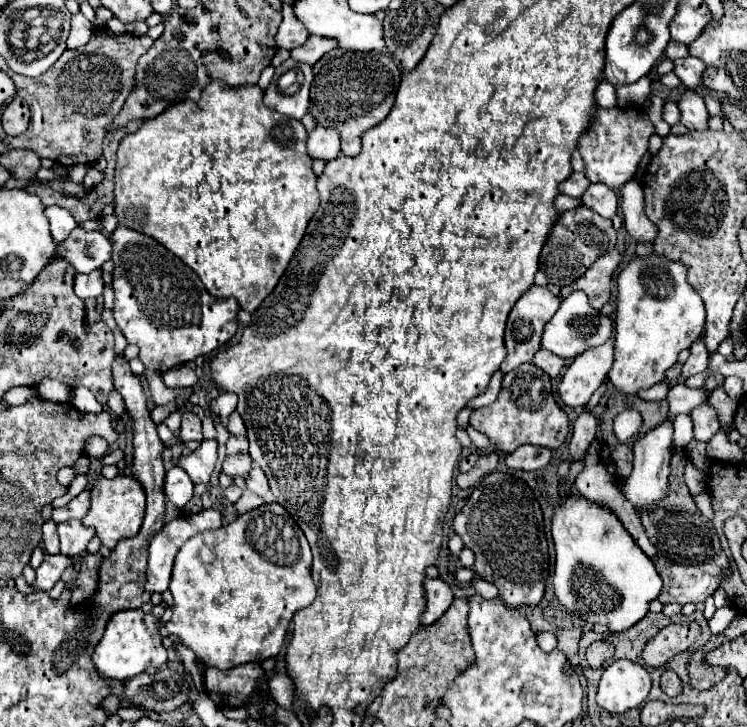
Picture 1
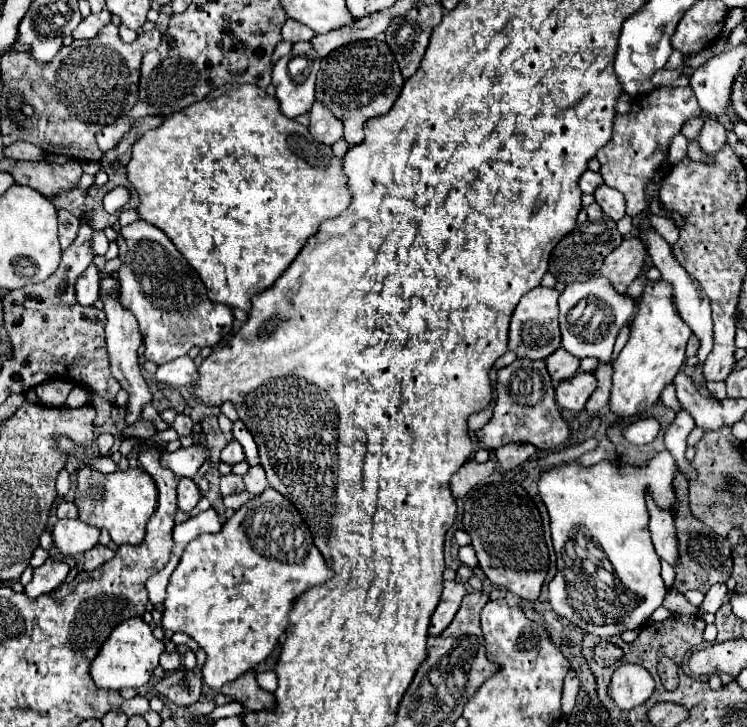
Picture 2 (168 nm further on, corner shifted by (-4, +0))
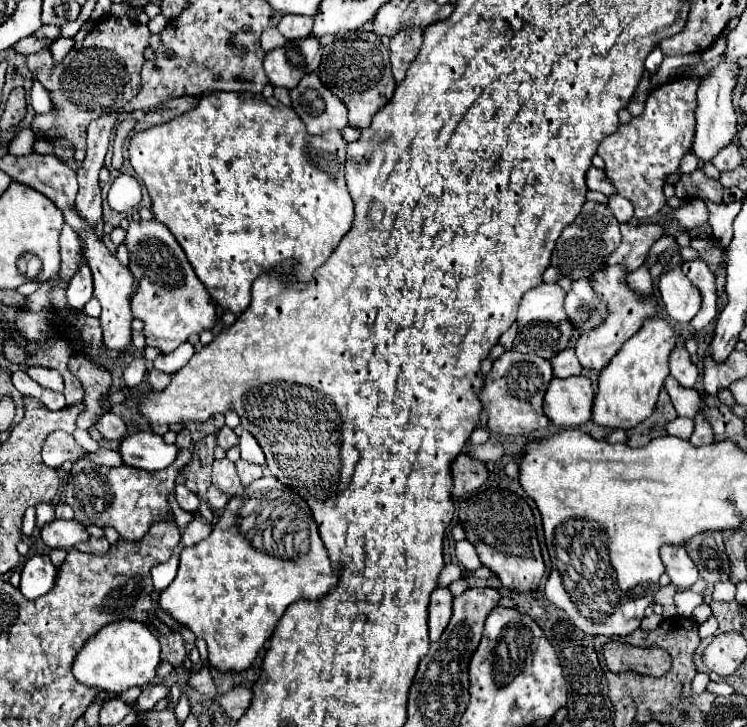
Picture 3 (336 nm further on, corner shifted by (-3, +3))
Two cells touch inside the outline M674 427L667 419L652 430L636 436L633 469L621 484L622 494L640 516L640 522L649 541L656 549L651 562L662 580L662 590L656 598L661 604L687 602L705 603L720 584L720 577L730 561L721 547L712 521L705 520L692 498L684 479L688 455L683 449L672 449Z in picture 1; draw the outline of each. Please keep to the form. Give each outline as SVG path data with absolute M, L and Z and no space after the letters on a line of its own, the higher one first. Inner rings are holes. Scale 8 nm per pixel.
M667 419L654 426L652 430L636 436L633 452L633 469L629 477L621 484L622 494L634 507L648 507L658 503L666 496L672 460L674 427L672 420Z
M672 449L666 496L653 506L635 507L641 525L656 549L656 557L650 557L650 560L662 580L662 590L656 599L663 605L705 603L721 585L722 571L730 567L712 521L705 520L687 488L684 479L687 461L686 451Z

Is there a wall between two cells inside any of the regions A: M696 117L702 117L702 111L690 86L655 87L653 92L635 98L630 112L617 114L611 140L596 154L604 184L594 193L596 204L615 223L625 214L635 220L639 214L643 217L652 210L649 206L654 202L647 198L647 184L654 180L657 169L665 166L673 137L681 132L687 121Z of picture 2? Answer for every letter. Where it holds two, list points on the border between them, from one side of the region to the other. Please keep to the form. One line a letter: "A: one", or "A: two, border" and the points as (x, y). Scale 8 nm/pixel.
A: two, border (604, 184), (613, 187), (624, 197), (626, 213)

